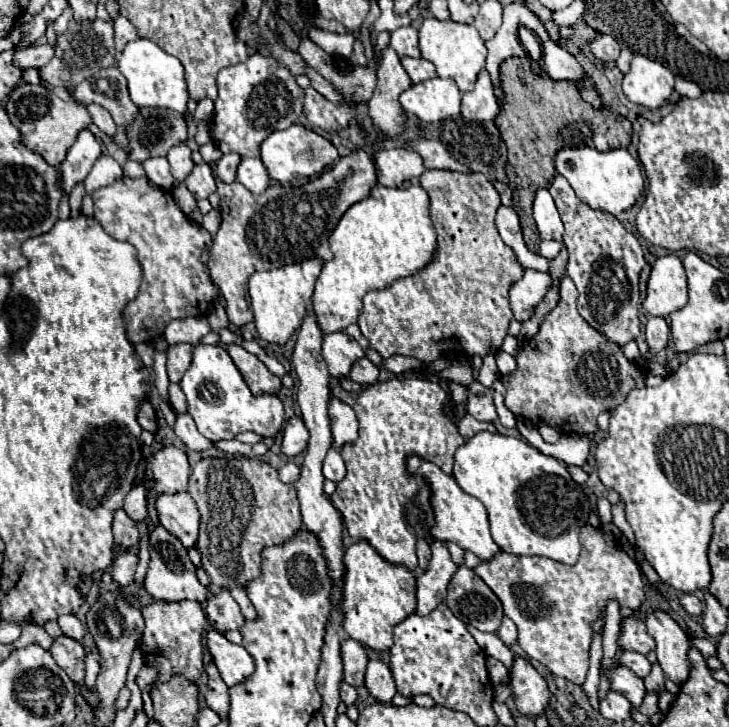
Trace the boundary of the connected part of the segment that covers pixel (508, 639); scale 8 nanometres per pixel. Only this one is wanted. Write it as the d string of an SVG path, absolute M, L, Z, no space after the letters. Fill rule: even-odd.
M505 616L503 622L501 622L501 628L497 630L497 636L499 636L507 646L513 646L513 644L517 644L517 626Z

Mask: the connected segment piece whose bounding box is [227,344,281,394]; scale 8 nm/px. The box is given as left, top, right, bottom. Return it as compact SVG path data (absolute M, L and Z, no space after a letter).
M229 344L227 352L253 394L277 394L277 390L281 388L281 380L275 374L271 374L257 356L249 354L239 344Z

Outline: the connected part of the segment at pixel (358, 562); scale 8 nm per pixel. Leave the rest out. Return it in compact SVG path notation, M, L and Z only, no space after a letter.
M359 540L345 550L343 564L343 598L339 604L343 630L363 646L383 652L389 650L393 644L393 626L415 612L415 576L405 566L385 562L365 540Z

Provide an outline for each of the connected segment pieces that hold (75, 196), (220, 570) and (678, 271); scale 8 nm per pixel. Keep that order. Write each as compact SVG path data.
M83 182L77 184L73 188L73 192L69 194L69 206L71 206L71 218L75 218L77 214L81 214L81 200L85 196L85 190L83 190Z
M203 458L199 460L189 478L189 494L195 498L201 512L201 528L197 548L201 550L201 564L207 570L213 584L221 588L245 586L259 576L261 548L281 544L291 538L303 524L299 514L297 492L293 486L283 484L267 462L255 458Z
M675 254L661 256L653 262L647 296L643 300L643 310L651 316L669 316L671 312L687 304L687 278L683 262Z

